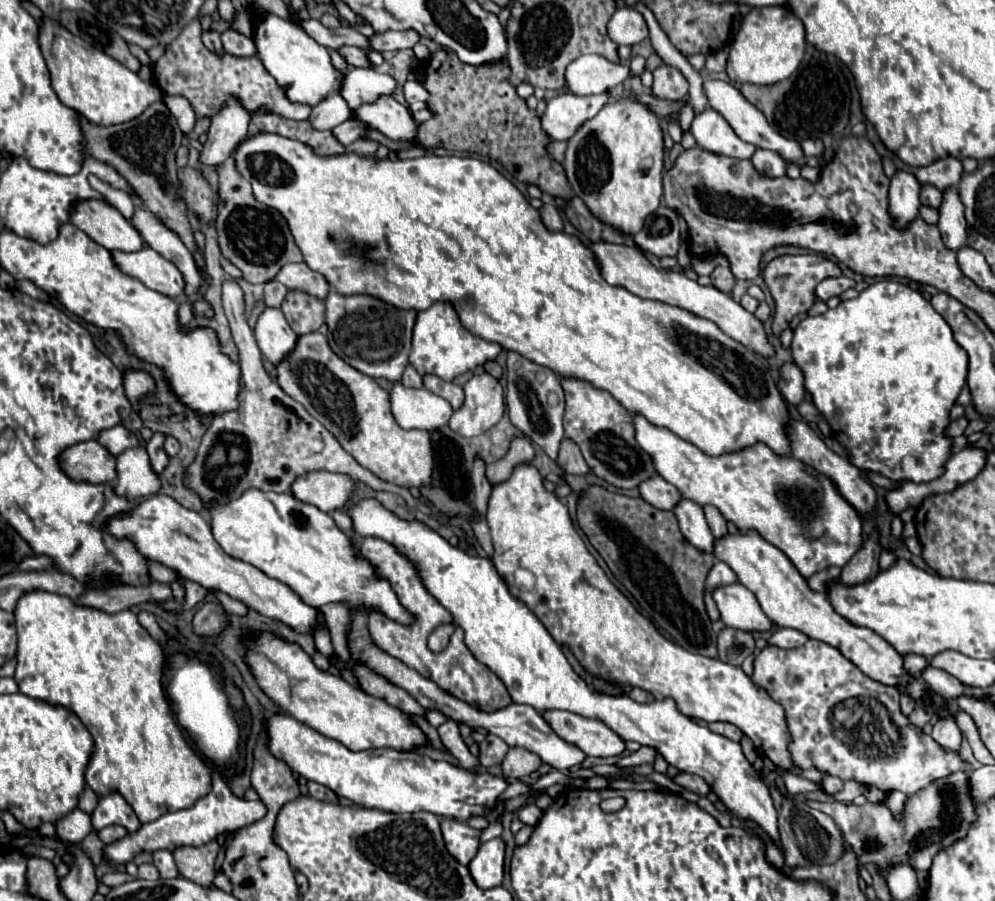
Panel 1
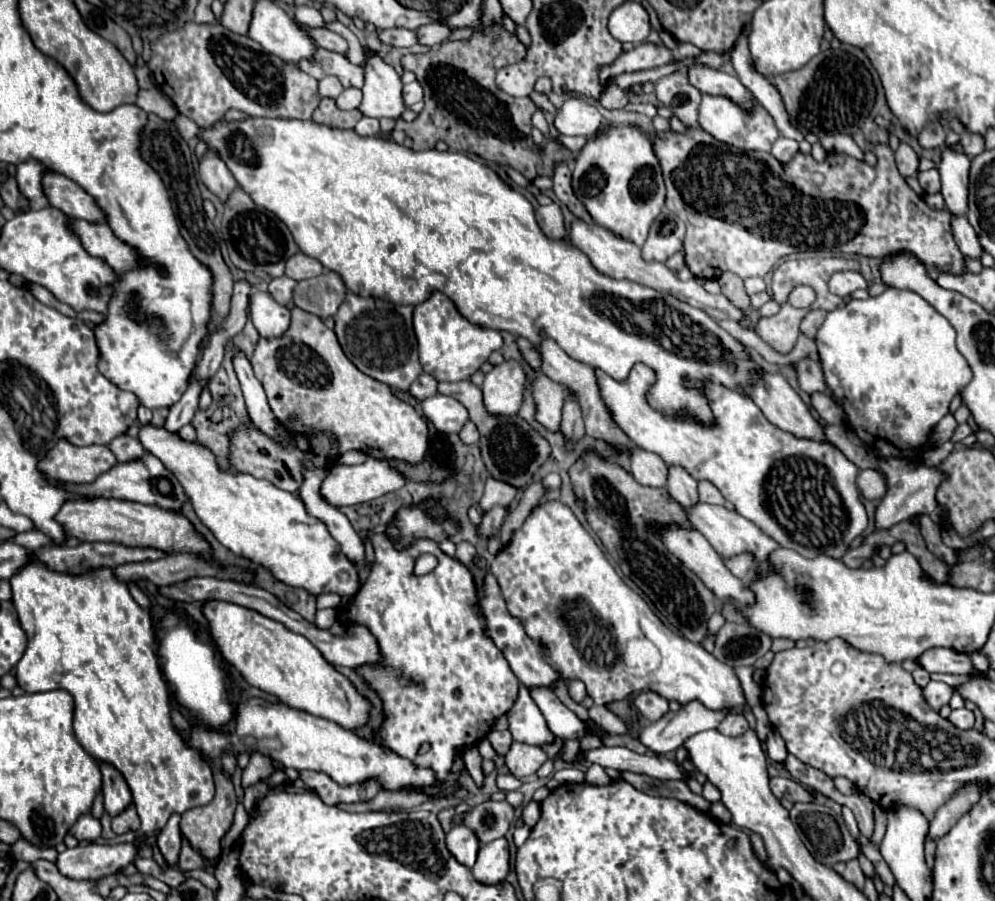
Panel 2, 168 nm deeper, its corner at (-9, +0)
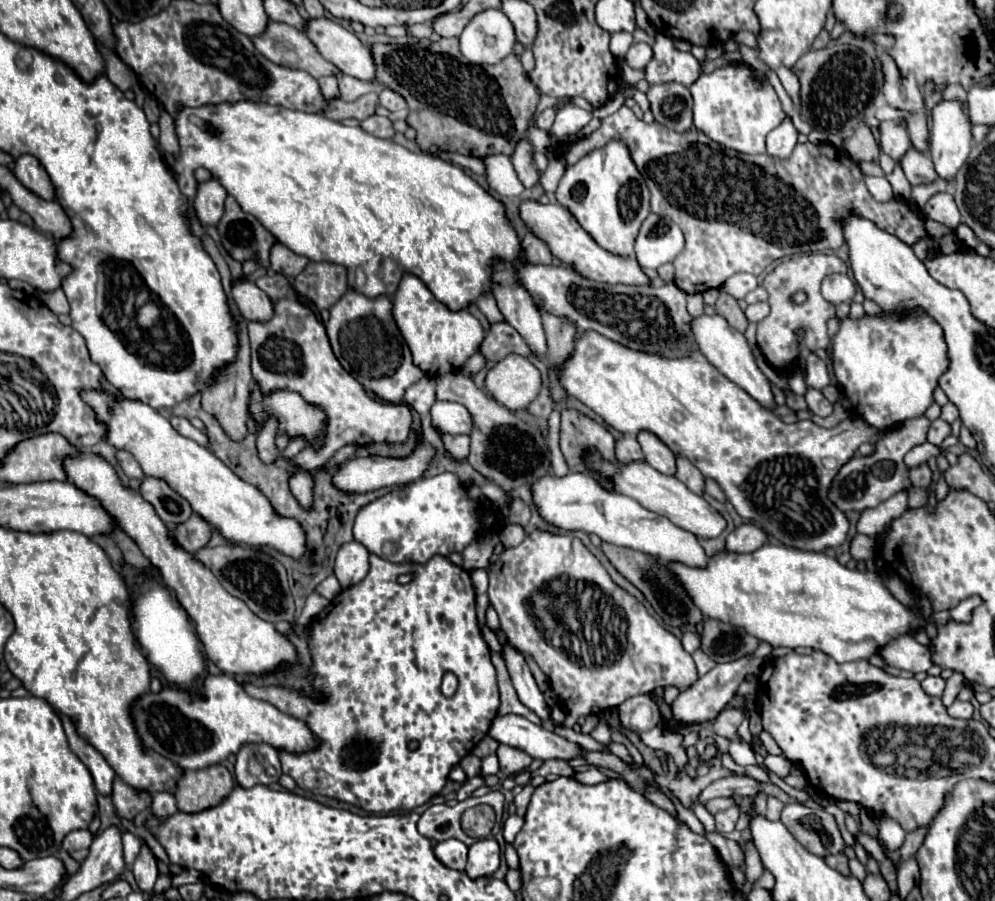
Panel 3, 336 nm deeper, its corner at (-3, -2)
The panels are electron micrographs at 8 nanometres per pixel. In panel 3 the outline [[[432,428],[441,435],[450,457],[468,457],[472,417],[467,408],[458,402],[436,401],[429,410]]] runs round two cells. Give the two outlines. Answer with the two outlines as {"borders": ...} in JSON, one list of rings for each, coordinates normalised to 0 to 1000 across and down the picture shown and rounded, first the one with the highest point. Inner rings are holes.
{"borders":[[[[438,445],[431,455],[434,475],[442,483],[473,482],[474,463],[460,446]]],[[[469,482],[443,483],[446,496],[449,498],[452,507],[457,509],[468,509],[470,507],[473,486]]]]}

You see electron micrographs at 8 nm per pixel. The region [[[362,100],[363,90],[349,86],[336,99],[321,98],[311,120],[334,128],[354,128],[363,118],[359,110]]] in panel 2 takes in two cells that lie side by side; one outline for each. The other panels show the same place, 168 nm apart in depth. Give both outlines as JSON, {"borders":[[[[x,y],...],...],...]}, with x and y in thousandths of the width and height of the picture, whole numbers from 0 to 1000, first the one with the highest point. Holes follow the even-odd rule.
{"borders":[[[[351,95],[345,100],[337,110],[340,120],[344,122],[356,122],[361,120],[365,111],[365,100],[360,97]]],[[[323,109],[323,112],[315,124],[313,133],[328,138],[336,142],[356,142],[356,139],[365,131],[361,120],[356,122],[344,122],[340,120],[339,113],[335,109]]]]}

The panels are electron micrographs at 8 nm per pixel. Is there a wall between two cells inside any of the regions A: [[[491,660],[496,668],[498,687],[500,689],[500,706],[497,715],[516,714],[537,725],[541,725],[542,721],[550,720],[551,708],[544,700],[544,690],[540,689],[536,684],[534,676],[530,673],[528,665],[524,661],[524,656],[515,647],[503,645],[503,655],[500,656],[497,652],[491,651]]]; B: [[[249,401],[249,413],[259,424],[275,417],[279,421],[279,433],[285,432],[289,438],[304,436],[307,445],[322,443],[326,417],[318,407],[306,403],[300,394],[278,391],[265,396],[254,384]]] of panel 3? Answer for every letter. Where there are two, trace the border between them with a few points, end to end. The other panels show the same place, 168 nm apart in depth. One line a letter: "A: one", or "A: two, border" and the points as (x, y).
A: two, border (503, 655), (502, 657), (517, 697), (541, 721)
B: one

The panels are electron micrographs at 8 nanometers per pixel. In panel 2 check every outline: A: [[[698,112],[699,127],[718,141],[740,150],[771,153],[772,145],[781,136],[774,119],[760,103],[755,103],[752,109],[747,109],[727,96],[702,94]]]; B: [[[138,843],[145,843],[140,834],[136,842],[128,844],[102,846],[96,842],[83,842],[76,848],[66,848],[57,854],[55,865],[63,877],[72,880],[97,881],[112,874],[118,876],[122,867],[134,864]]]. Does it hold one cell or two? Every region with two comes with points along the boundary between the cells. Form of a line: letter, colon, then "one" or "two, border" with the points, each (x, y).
A: one
B: one

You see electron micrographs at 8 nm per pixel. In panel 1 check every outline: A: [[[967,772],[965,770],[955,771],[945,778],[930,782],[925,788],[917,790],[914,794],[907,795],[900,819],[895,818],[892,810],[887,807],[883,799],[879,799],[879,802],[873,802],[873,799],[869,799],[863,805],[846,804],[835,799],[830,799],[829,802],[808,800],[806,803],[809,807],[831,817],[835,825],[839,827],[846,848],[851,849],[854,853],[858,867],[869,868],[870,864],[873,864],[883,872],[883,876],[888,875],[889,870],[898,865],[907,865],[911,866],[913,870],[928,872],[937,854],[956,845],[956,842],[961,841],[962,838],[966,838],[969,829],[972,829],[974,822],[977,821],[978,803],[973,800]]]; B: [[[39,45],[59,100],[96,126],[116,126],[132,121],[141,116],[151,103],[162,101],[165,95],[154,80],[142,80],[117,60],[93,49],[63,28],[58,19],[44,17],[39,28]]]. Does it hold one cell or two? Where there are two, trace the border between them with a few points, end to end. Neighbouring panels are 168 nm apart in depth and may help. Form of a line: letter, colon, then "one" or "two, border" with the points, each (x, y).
A: one
B: one

